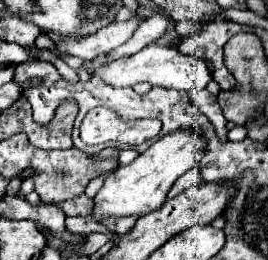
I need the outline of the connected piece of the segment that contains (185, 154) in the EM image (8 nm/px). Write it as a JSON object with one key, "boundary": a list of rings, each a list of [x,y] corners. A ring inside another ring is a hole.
{"boundary":[[[172,131],[170,135],[160,137],[144,153],[140,153],[130,165],[118,167],[104,183],[104,187],[94,197],[94,215],[100,221],[106,215],[124,217],[124,215],[146,215],[156,211],[174,185],[174,181],[184,175],[188,169],[198,165],[198,159],[206,151],[206,139],[198,131]]]}

